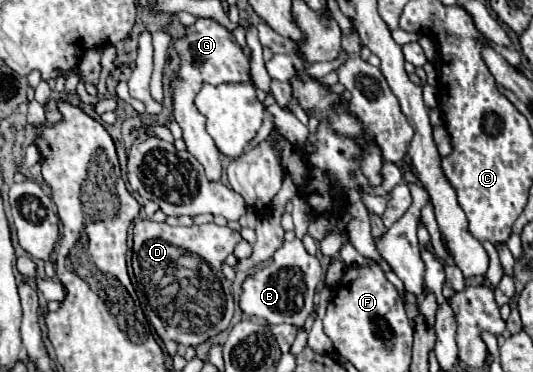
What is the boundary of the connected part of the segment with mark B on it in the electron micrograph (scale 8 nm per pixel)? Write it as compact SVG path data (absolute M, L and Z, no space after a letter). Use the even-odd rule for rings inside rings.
M294 238L292 242L284 242L280 250L274 252L270 268L260 268L258 272L246 276L242 282L242 294L240 294L240 310L248 316L264 318L270 324L292 324L296 328L304 326L304 320L314 308L314 292L318 282L322 280L324 272L316 256L310 256L302 240Z

